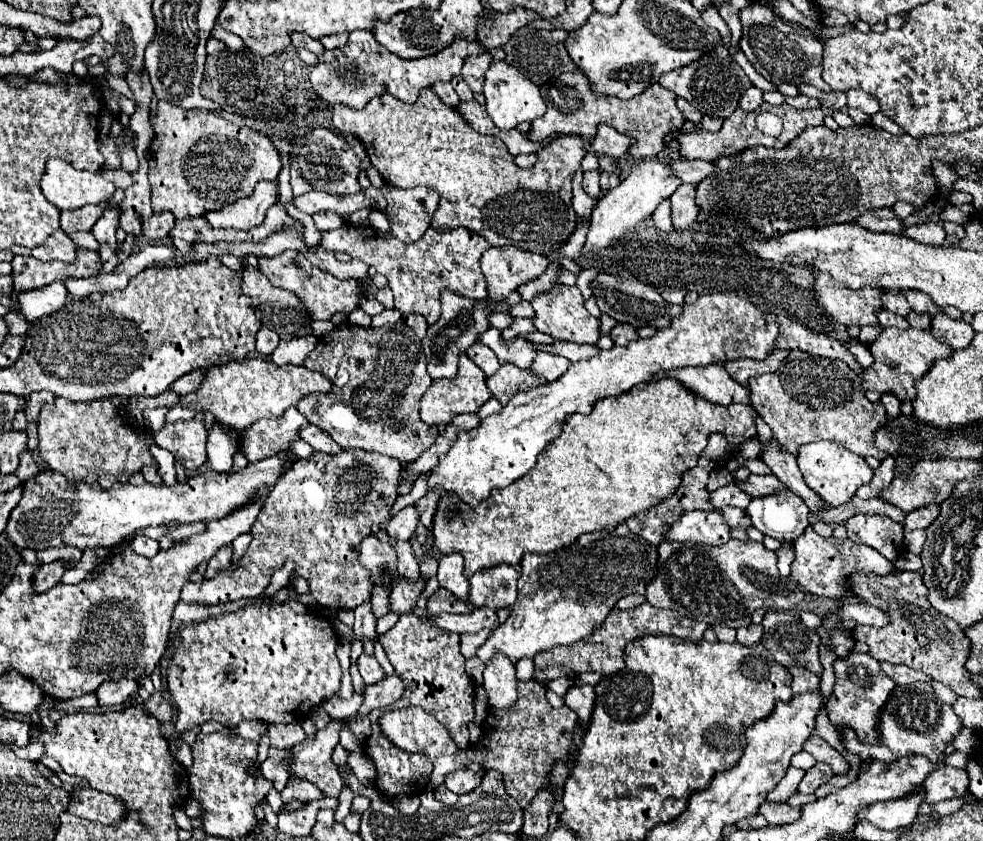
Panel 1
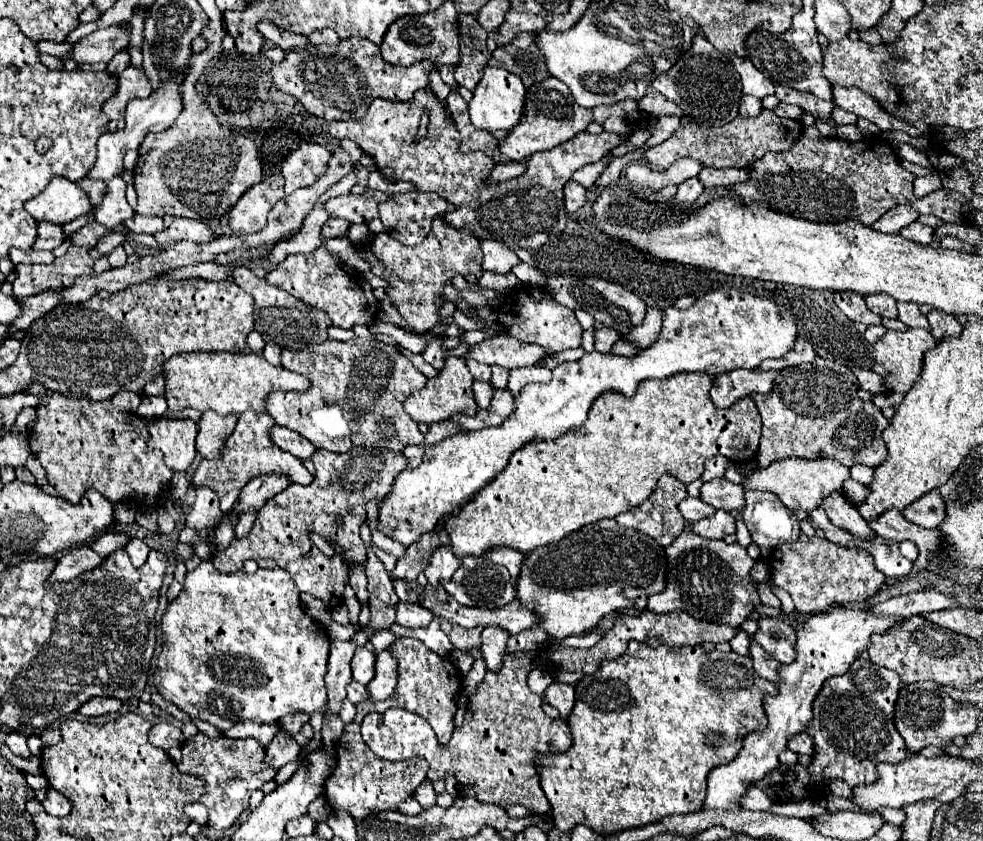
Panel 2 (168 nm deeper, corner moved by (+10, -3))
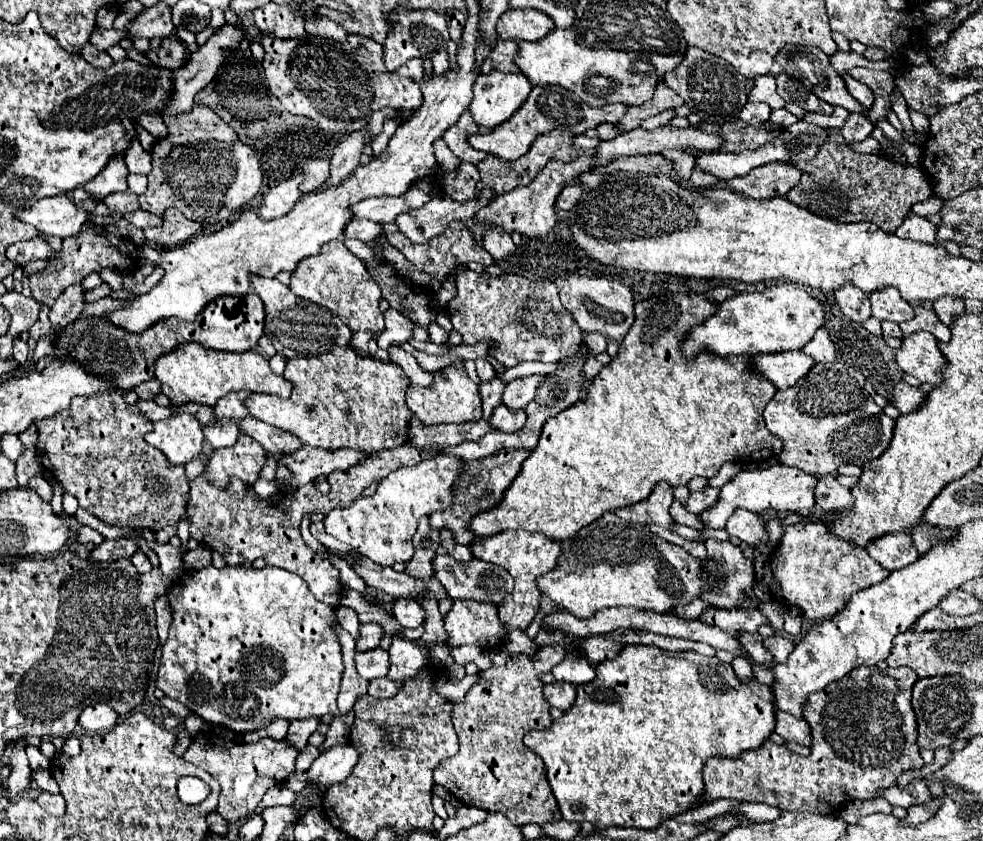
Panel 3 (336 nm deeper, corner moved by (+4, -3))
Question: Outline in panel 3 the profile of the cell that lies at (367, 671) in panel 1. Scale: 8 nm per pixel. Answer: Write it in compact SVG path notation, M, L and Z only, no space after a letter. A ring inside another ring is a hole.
M382 648L356 654L356 670L362 678L374 680L388 674L388 652Z

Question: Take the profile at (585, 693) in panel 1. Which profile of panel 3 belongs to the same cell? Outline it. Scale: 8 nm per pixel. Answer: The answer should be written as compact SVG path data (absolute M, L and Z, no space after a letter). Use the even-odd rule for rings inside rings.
M568 682L546 684L542 688L542 692L544 692L544 698L548 700L548 704L554 708L560 708L562 712L566 712L576 700L576 686L568 684Z

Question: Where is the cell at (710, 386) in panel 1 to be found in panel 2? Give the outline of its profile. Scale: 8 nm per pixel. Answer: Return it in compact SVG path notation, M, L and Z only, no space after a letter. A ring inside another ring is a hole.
M736 368L732 372L724 372L714 378L714 384L710 388L710 398L716 408L728 408L740 398L750 396L752 392L760 392L760 394L770 392L776 376L778 372Z

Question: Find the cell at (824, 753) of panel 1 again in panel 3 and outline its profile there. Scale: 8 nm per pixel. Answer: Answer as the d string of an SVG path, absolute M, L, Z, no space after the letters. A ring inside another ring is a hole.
M776 708L776 732L790 742L798 742L802 746L810 744L810 726L804 718L796 718L788 712L782 712Z

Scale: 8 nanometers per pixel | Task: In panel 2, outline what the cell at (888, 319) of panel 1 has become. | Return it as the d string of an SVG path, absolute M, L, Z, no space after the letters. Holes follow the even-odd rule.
M836 292L834 294L834 302L854 322L862 322L866 326L882 324L882 318L866 308L864 296L860 296L860 294L854 294L854 292Z

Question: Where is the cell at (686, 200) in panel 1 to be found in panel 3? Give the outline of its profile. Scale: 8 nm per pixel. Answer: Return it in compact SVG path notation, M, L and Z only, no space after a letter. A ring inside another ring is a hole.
M694 166L690 182L692 182L692 186L698 190L698 188L708 188L708 186L714 186L714 184L718 182L718 178L716 178L716 176L712 176L712 174L708 174L708 172L704 172L702 168Z

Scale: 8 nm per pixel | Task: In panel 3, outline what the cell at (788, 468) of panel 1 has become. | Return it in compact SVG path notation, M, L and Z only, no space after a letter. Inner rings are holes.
M900 532L892 536L880 536L878 540L874 540L874 544L870 544L870 548L866 548L866 552L890 572L900 570L920 558L912 538L902 536Z

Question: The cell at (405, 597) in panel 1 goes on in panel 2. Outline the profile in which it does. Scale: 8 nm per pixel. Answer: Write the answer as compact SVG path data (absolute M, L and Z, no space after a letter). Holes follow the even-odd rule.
M438 528L434 532L424 534L418 542L412 542L408 546L406 556L402 556L396 562L396 568L390 572L390 578L414 582L418 578L418 574L428 568L432 550L438 546L446 546L446 544L448 544L448 536L446 536L446 532L442 532Z

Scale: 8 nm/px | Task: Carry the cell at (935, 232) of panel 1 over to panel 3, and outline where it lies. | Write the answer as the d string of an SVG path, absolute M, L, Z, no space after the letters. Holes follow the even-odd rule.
M908 212L904 222L898 226L896 236L898 238L908 238L908 240L920 240L924 244L934 244L936 230L938 228L932 222L928 222L926 218L922 218L914 212Z

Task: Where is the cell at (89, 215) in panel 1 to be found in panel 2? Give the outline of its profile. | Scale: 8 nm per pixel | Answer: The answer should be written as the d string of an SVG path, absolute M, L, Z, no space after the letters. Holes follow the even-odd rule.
M40 222L38 224L38 240L34 244L34 250L54 250L64 240L64 226L52 224L52 222Z

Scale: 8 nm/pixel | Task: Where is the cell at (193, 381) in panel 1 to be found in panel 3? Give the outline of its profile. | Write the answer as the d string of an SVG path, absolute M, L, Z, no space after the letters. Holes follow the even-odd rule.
M152 378L152 380L148 380L148 382L138 384L138 386L134 388L134 392L138 394L140 400L154 400L156 394L160 394L160 384L158 384L158 380Z

